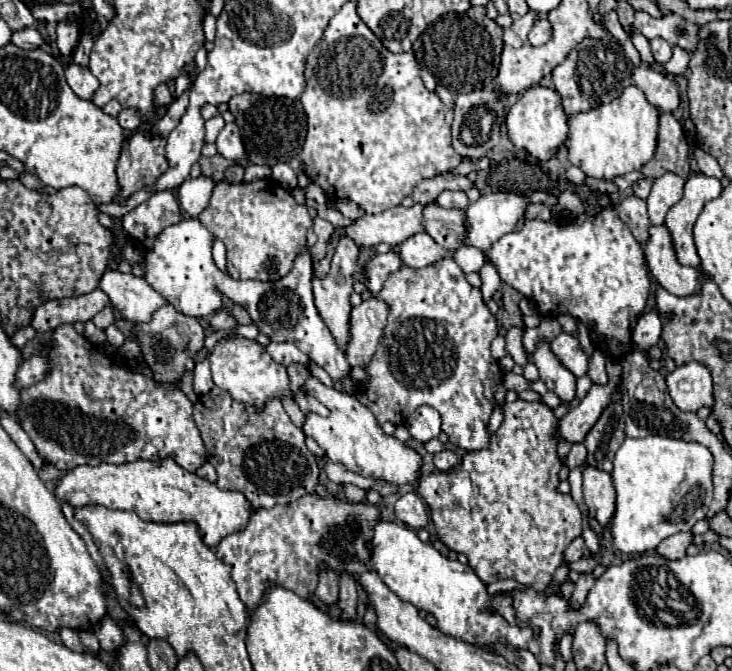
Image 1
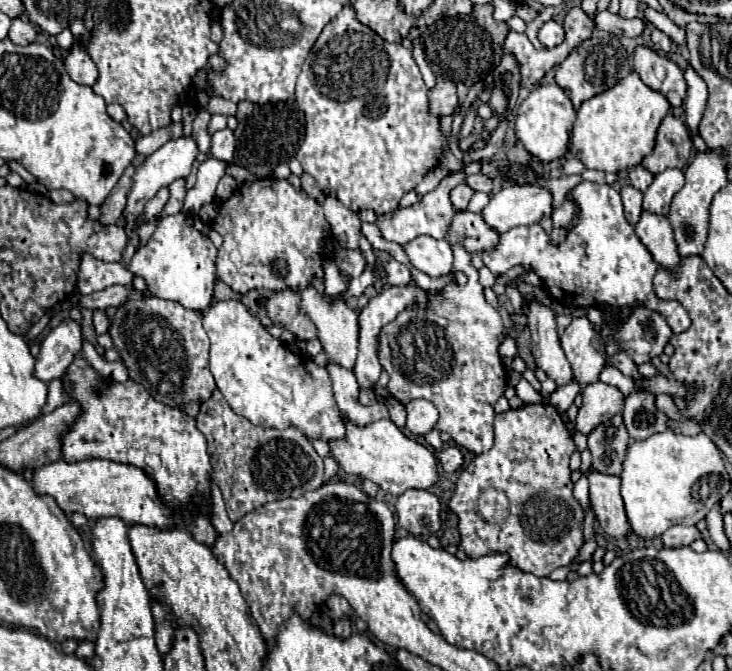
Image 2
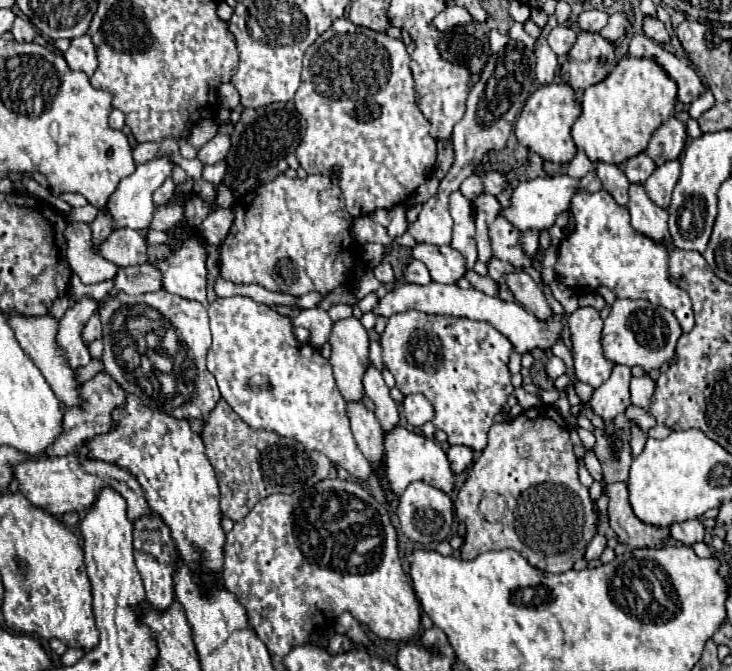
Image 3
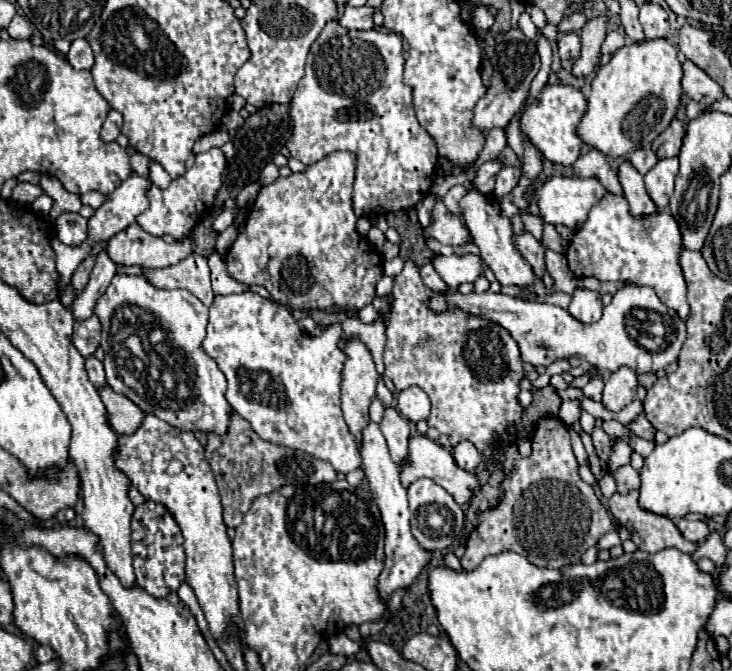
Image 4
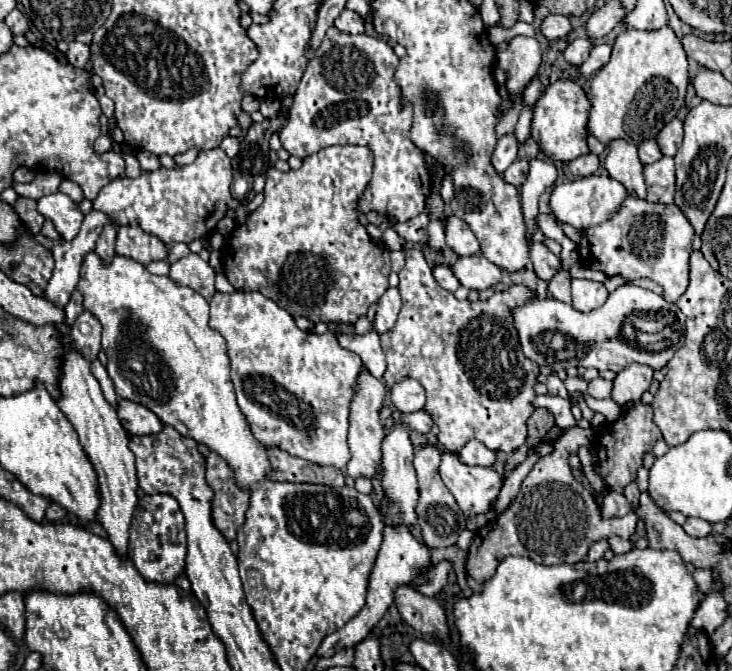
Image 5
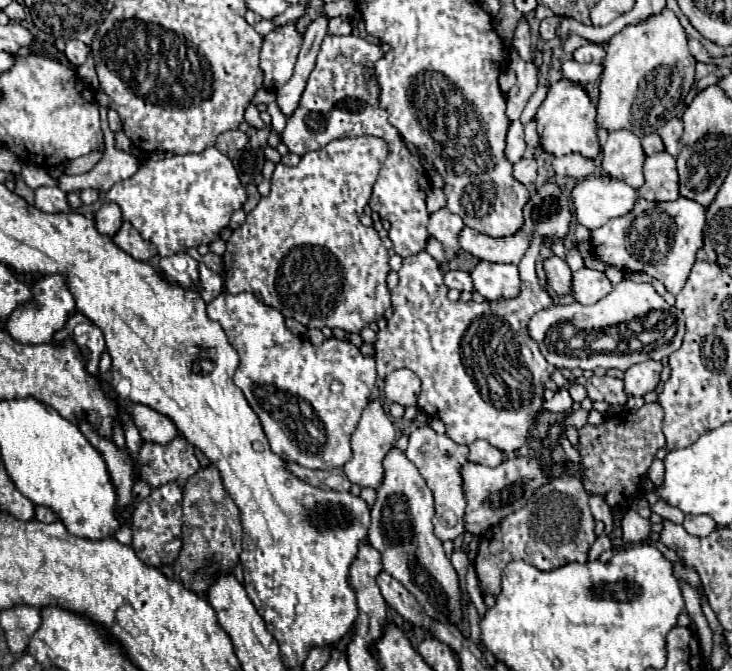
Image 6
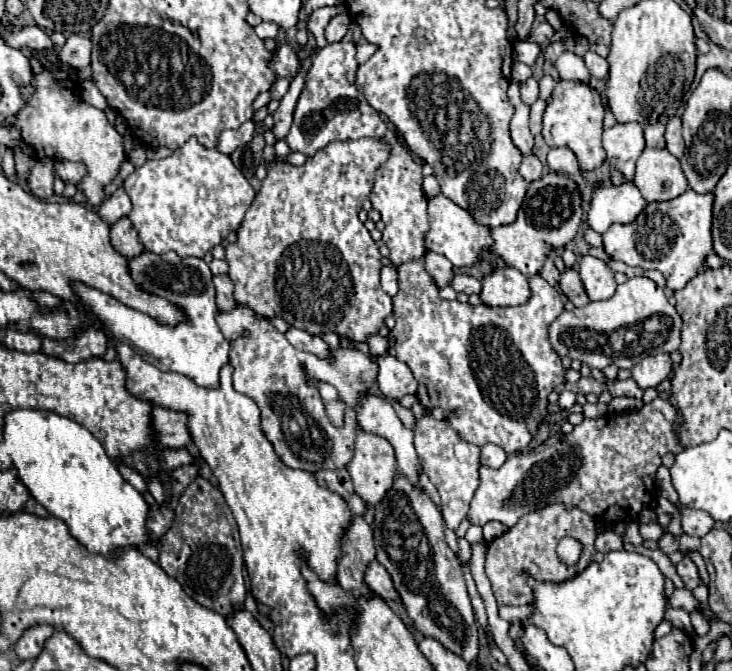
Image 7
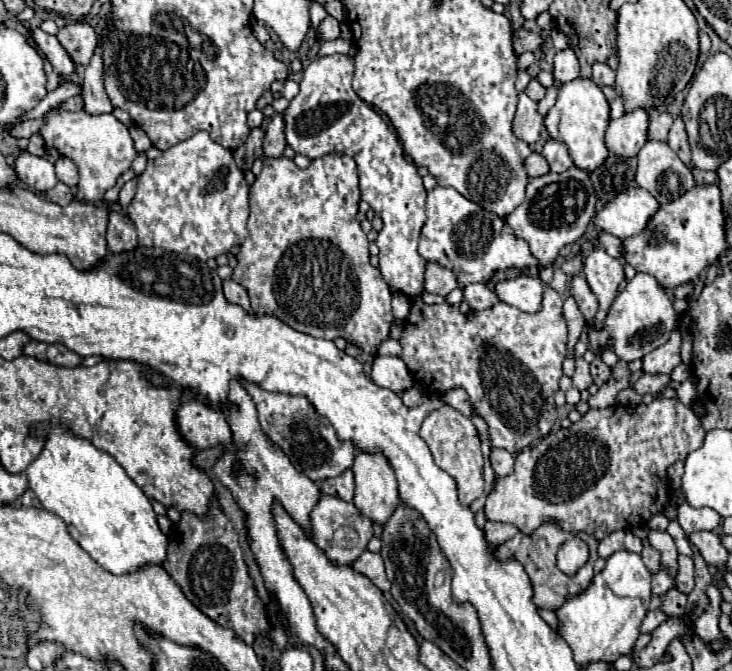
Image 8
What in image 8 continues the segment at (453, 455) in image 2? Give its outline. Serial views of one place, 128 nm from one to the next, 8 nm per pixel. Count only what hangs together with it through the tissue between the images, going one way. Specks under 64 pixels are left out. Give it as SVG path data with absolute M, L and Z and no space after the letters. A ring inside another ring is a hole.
M492 448L492 452L490 452L490 464L492 464L492 468L494 468L494 472L498 476L506 476L514 468L514 456L510 452L506 452L506 450Z

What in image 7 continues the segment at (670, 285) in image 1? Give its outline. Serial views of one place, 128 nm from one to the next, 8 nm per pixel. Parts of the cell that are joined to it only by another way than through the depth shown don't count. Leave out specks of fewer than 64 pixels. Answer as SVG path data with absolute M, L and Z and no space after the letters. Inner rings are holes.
M628 122L604 130L604 150L610 168L620 172L626 180L634 180L636 160L644 152L642 126Z

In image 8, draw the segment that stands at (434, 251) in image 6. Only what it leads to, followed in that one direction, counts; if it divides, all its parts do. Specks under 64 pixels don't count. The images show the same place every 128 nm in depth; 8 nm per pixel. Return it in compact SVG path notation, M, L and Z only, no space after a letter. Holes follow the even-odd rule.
M434 262L426 264L426 276L424 276L424 290L426 292L446 296L454 288L458 288L454 272L450 272L448 268L442 268L440 264L434 264Z

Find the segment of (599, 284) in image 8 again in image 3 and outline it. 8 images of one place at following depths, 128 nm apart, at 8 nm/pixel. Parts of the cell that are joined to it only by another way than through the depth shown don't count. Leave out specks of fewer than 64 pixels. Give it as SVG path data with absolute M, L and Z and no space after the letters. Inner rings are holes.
M578 308L568 318L568 328L576 378L598 388L600 380L606 380L614 368L614 364L602 356L602 342L598 340L602 334L602 318L594 308Z

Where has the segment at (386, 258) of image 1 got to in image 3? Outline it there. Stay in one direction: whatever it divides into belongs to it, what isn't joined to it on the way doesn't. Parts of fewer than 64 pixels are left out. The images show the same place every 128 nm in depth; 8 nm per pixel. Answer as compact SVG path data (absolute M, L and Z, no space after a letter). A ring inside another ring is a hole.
M418 260L408 262L404 276L406 276L406 282L412 282L412 284L428 284L432 280L428 274L428 268Z

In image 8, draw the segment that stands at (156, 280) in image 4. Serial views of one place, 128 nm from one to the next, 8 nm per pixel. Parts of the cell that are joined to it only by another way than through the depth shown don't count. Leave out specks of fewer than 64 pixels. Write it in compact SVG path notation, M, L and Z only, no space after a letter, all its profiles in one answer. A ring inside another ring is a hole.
M224 280L224 282L222 282L222 288L224 288L224 296L226 296L226 300L228 300L230 304L238 304L238 306L242 306L246 312L254 314L254 310L250 308L250 302L248 302L248 294L246 294L246 290L244 290L238 282L234 282L234 280Z

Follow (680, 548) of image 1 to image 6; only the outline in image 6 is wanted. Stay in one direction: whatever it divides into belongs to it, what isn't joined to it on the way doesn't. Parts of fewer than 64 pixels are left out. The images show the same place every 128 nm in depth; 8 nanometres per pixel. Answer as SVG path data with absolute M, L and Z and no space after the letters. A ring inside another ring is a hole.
M686 516L682 526L692 536L708 536L716 528L716 522L710 516Z

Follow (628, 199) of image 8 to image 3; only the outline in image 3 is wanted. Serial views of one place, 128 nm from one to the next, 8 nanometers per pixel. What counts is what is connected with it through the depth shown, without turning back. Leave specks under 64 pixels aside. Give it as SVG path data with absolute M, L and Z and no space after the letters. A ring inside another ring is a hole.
M588 172L584 178L574 180L568 174L556 176L556 178L534 178L534 180L526 180L520 182L512 196L510 196L510 204L502 206L500 216L506 218L510 224L514 224L518 230L548 230L552 228L558 212L568 212L570 214L570 198L574 194L576 188L584 188L590 192L596 192L602 188L602 182L598 180L596 172Z

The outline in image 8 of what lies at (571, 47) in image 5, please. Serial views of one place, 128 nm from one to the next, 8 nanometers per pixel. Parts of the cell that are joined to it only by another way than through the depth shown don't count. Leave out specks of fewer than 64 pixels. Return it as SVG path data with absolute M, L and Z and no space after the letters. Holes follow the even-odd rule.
M594 62L592 64L592 80L598 86L614 86L616 72L608 64L604 64L604 62Z

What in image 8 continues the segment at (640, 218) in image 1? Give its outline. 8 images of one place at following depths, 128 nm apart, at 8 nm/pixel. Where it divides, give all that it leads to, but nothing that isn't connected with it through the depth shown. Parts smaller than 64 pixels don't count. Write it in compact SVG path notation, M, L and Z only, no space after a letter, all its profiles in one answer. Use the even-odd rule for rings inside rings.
M548 140L544 144L544 150L542 150L544 158L548 160L550 164L550 170L552 172L564 172L566 168L572 168L574 162L568 154L568 148L562 144L562 142L556 142L556 140Z

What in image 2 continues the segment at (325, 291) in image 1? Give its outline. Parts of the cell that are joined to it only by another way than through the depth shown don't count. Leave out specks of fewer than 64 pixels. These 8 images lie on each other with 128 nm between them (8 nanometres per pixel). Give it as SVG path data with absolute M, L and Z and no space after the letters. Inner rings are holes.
M326 196L324 202L324 218L330 224L332 236L338 240L342 248L348 250L358 250L358 240L360 240L360 218L356 212L350 208L342 206L334 196ZM306 288L302 292L300 306L316 324L326 356L332 362L338 362L340 366L352 370L356 362L356 354L358 354L358 314L354 314L354 310L346 304L342 294L328 296L328 294L320 294L316 288Z

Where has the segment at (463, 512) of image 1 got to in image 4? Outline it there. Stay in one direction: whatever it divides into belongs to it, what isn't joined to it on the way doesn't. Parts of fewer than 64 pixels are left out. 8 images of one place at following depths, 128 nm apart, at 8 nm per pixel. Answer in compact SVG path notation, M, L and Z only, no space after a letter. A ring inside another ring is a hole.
M542 416L534 426L530 444L530 456L522 456L514 442L494 444L496 458L486 464L486 472L504 472L504 480L500 484L502 498L496 506L478 514L478 526L472 530L466 542L466 552L460 558L464 570L476 568L486 556L500 554L504 550L514 550L536 566L564 568L578 564L580 556L594 546L602 534L618 530L608 510L596 498L594 488L578 476L578 462L572 454L570 434L558 416Z

